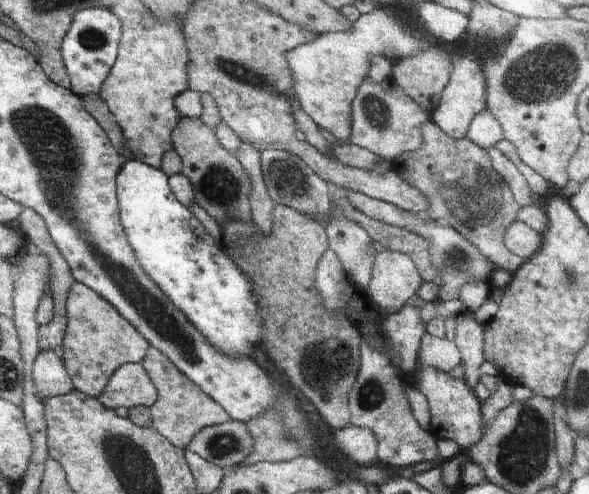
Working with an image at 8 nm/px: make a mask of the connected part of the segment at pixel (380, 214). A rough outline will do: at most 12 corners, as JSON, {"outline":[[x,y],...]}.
{"outline":[[345,189],[368,218],[422,236],[442,278],[440,301],[495,269],[472,242],[424,214]]}

